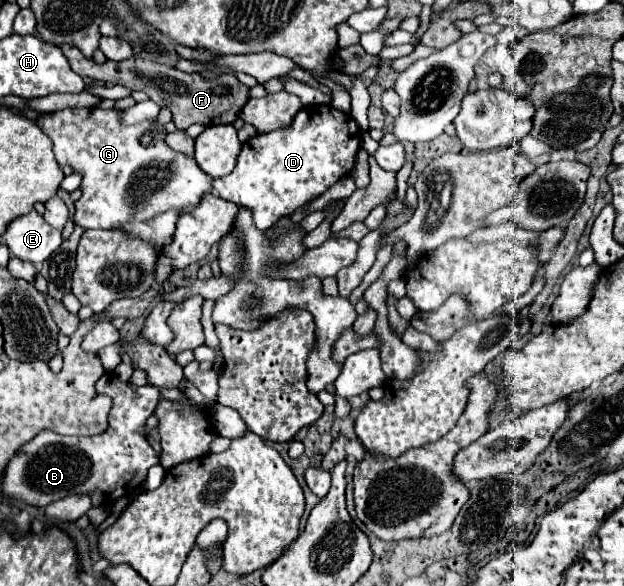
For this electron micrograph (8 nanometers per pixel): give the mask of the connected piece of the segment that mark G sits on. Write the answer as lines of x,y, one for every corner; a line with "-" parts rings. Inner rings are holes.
91,106
91,108
65,108
65,110
41,114
35,122
53,140
53,152
59,166
67,164
73,168
73,172
83,176
83,182
79,186
83,194
75,202
73,220
85,230
89,228
123,230
131,238
153,244
157,256
161,256
163,248
173,240
177,218
185,212
191,212
205,194
213,192
211,186
213,178
201,172
201,168
197,168
197,162
193,158
167,146
165,128
155,130
157,118
127,126
121,122
121,110
117,108
103,110
101,106
-
145,132
153,132
153,140
149,146
143,146
139,142

